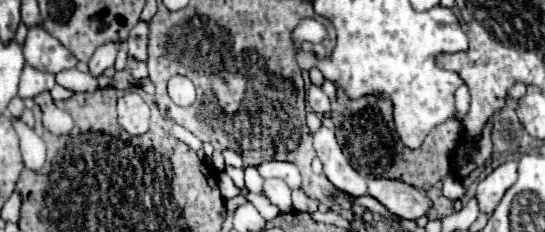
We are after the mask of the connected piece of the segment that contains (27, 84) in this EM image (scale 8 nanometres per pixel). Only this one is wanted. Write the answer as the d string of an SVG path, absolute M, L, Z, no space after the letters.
M25 64L17 96L23 98L23 100L25 98L35 98L43 90L51 90L53 86L55 86L55 76L53 74L37 72L37 68L29 68L29 64Z

